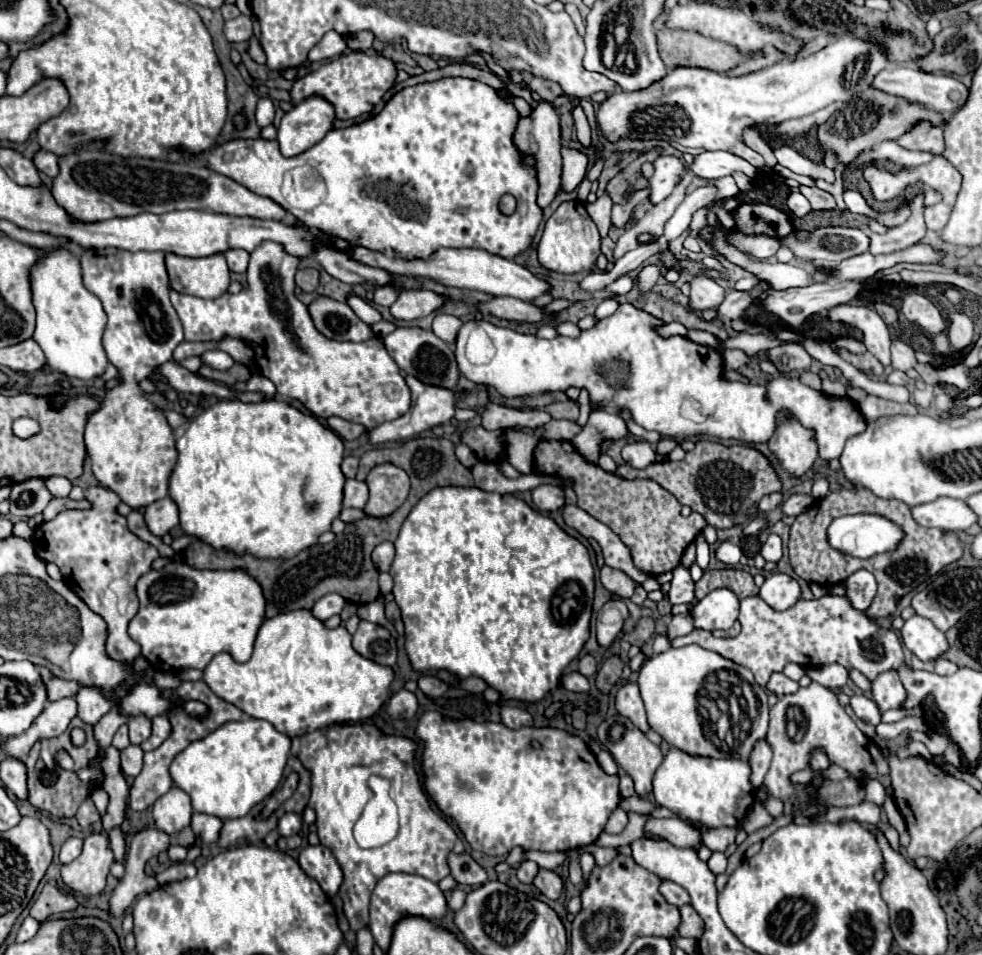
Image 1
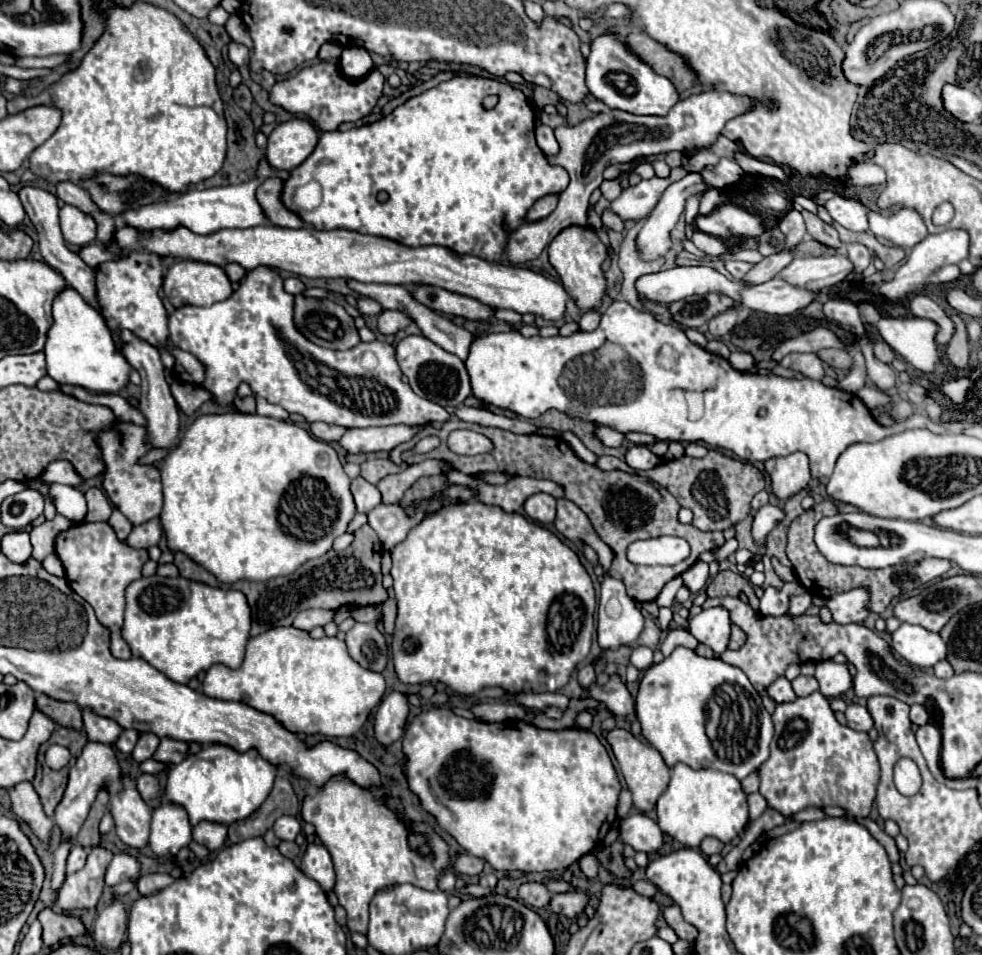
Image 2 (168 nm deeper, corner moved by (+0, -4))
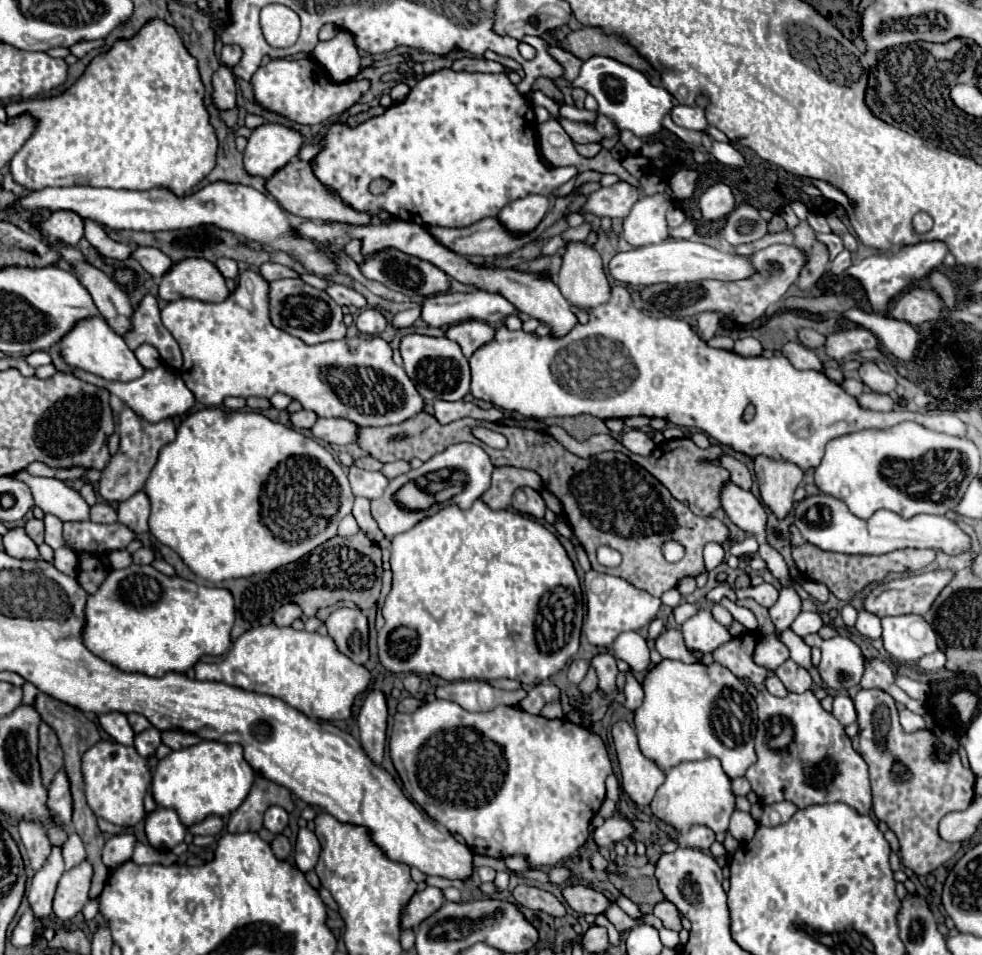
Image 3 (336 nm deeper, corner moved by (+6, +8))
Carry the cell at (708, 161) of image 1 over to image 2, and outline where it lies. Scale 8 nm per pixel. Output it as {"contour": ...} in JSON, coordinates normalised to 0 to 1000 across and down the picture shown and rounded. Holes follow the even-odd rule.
{"contour":[[[700,181],[696,187],[683,192],[677,202],[673,204],[671,213],[667,215],[665,223],[659,227],[651,248],[649,259],[653,263],[655,271],[669,271],[675,269],[683,261],[683,242],[691,229],[691,225],[698,221],[698,213],[702,206],[712,204],[720,198],[720,192],[716,190],[714,181]]]}

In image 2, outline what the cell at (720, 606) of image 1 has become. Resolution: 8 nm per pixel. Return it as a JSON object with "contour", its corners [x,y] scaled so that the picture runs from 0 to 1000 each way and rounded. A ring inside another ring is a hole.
{"contour":[[[734,634],[716,638],[710,646],[702,650],[702,661],[710,667],[712,673],[722,675],[730,686],[736,684],[740,680],[742,661],[744,661],[742,640]]]}

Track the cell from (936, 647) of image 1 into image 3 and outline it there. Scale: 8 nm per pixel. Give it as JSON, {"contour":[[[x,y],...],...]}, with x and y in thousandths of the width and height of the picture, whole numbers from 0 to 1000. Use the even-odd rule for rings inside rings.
{"contour":[[[918,644],[897,648],[899,677],[903,686],[920,696],[936,692],[954,682],[954,665],[938,644]]]}

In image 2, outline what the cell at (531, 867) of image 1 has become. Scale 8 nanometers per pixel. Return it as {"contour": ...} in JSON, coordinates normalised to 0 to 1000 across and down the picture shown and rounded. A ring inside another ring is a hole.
{"contour":[[[537,923],[537,925],[531,925],[529,939],[541,950],[555,950],[559,946],[559,941],[561,941],[561,935],[559,935],[555,925]]]}

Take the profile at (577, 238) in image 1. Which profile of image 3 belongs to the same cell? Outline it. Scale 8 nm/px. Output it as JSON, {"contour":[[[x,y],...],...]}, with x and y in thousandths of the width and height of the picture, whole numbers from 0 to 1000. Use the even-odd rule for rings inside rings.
{"contour":[[[596,254],[577,257],[567,301],[581,319],[594,326],[614,319],[622,311],[622,301],[614,286],[612,269]]]}

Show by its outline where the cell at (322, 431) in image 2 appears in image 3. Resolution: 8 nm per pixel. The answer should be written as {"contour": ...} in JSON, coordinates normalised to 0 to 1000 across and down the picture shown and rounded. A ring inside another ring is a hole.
{"contour":[[[304,430],[304,432],[294,432],[294,441],[296,445],[300,445],[300,449],[315,449],[321,441],[323,441],[323,435],[319,430]]]}

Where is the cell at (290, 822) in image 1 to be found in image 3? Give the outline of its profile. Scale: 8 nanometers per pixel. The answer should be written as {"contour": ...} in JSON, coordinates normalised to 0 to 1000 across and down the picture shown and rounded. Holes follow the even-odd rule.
{"contour":[[[274,845],[270,849],[270,868],[274,868],[276,872],[286,872],[292,866],[292,860],[294,853],[286,845]]]}

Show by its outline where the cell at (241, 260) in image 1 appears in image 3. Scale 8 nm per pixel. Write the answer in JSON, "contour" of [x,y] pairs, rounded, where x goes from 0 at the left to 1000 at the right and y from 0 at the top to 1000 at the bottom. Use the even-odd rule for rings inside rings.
{"contour":[[[223,271],[219,280],[229,292],[241,292],[241,275],[237,271]]]}

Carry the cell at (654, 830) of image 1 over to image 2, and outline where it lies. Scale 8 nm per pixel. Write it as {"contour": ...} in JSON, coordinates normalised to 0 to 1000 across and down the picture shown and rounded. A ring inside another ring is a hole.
{"contour":[[[655,851],[638,853],[632,858],[630,872],[638,885],[643,885],[647,891],[665,893],[675,885],[675,870],[663,855]]]}

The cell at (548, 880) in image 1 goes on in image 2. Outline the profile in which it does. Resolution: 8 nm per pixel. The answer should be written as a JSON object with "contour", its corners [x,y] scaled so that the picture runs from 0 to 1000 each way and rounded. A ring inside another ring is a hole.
{"contour":[[[577,933],[577,935],[565,935],[559,943],[559,952],[563,956],[575,958],[579,962],[586,962],[598,948],[598,937],[590,933]]]}

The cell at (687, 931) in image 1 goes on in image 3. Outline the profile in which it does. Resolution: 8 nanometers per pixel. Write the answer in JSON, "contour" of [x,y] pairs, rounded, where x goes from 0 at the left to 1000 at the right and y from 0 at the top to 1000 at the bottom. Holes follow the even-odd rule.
{"contour":[[[671,943],[665,952],[665,958],[671,960],[675,964],[675,969],[679,973],[685,973],[685,975],[693,975],[693,962],[691,962],[691,956],[689,956],[689,950],[683,946],[683,943]]]}

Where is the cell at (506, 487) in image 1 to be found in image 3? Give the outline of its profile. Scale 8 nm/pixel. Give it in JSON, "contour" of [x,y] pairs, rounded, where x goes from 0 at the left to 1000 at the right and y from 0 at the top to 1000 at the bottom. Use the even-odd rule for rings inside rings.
{"contour":[[[506,489],[502,493],[502,504],[496,516],[492,516],[490,525],[500,533],[518,533],[522,514],[529,510],[541,510],[545,514],[553,512],[551,499],[545,493],[526,491],[526,489]]]}

